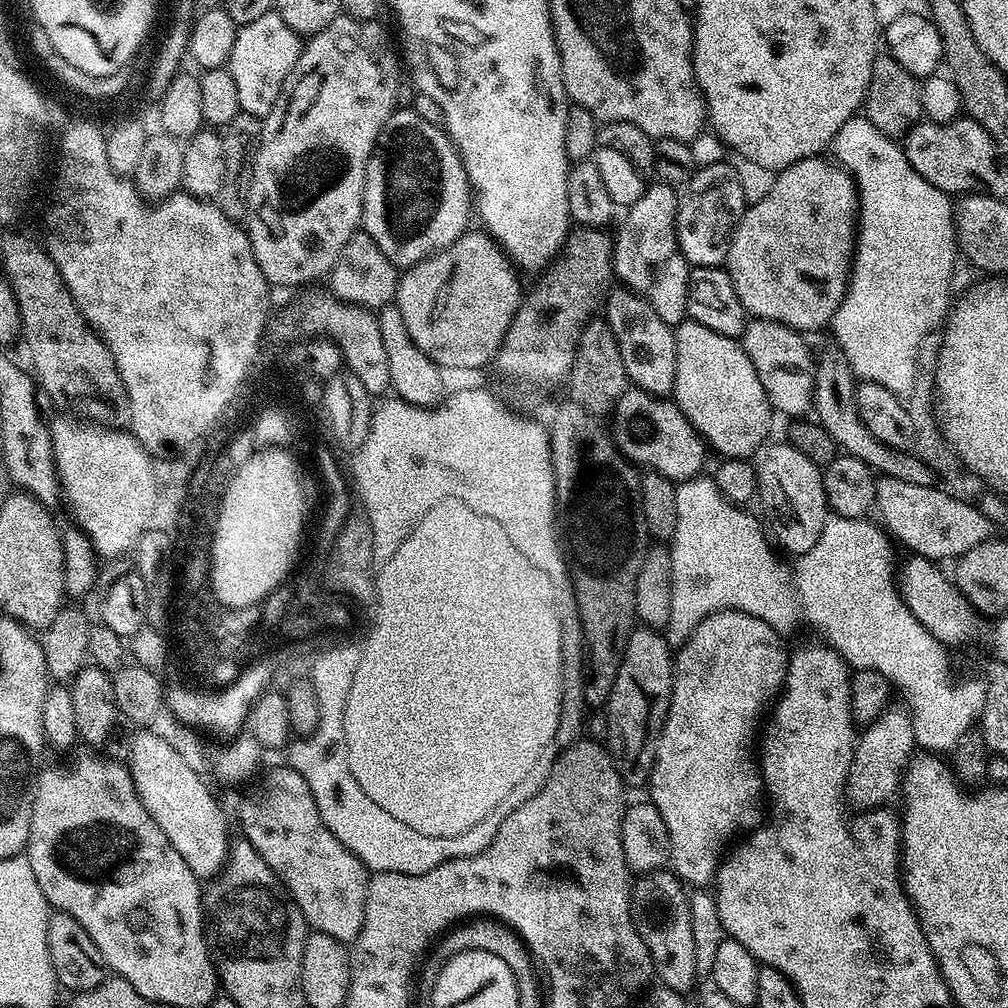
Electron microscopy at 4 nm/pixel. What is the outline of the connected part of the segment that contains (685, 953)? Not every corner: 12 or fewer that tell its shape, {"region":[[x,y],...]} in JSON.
{"region":[[635,877],[630,914],[663,987],[698,983],[688,892]]}

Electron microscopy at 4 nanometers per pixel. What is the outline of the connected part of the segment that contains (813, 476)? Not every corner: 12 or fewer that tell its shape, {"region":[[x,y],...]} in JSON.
{"region":[[793,444],[758,463],[758,504],[791,554],[830,515],[823,471]]}

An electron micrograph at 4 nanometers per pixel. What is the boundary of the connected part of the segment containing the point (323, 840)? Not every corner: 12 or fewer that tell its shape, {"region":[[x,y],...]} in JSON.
{"region":[[290,766],[240,800],[309,929],[364,925],[369,869],[322,822]]}

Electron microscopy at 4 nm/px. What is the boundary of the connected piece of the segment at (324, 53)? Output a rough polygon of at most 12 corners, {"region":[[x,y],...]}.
{"region":[[376,20],[307,37],[248,187],[269,285],[327,277],[398,107]]}

